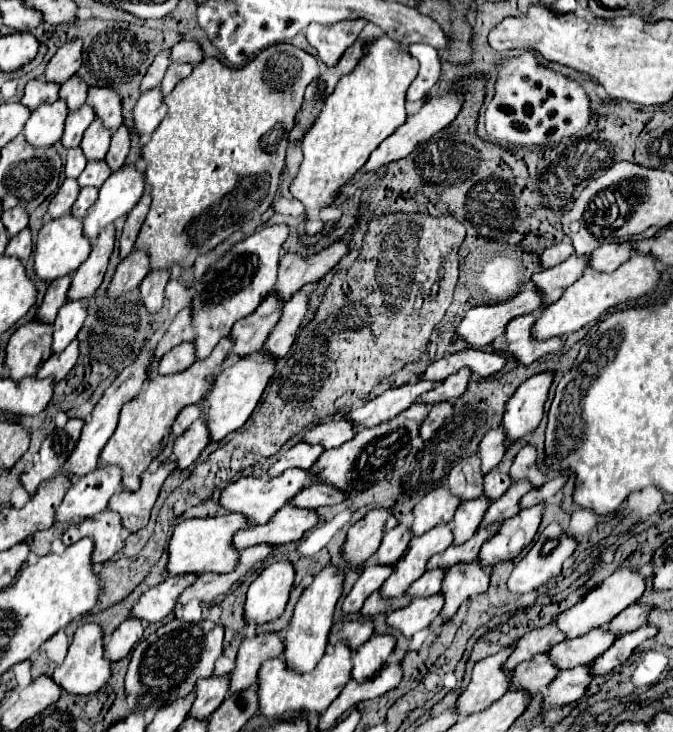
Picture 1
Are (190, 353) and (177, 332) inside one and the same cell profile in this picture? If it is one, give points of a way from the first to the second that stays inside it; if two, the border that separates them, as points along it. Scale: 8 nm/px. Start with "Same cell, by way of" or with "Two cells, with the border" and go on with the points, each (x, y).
Two cells, with the border (156, 372), (158, 364), (166, 352), (175, 348), (178, 344), (193, 341)

